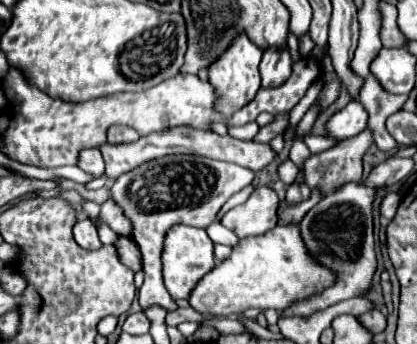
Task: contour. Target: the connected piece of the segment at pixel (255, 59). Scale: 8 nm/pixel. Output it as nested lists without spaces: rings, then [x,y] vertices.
[[[240,35],[232,43],[232,47],[226,53],[222,53],[222,57],[216,63],[212,63],[208,67],[210,83],[216,91],[214,109],[218,113],[222,113],[224,117],[232,117],[234,111],[248,105],[248,101],[252,101],[252,97],[256,97],[256,93],[260,89],[260,73],[258,73],[260,59],[262,59],[262,51],[246,35]]]

